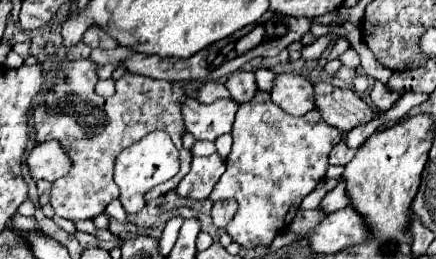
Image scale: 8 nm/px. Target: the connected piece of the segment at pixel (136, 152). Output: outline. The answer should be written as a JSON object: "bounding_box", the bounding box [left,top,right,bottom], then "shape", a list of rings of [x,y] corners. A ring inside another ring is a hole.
{"bounding_box":[114,131,178,213],"shape":[[[164,131],[148,133],[142,141],[128,147],[116,157],[114,169],[114,181],[120,190],[120,201],[126,209],[126,213],[136,213],[145,206],[143,198],[152,187],[172,179],[178,173],[178,151],[174,149],[172,139]]]}

